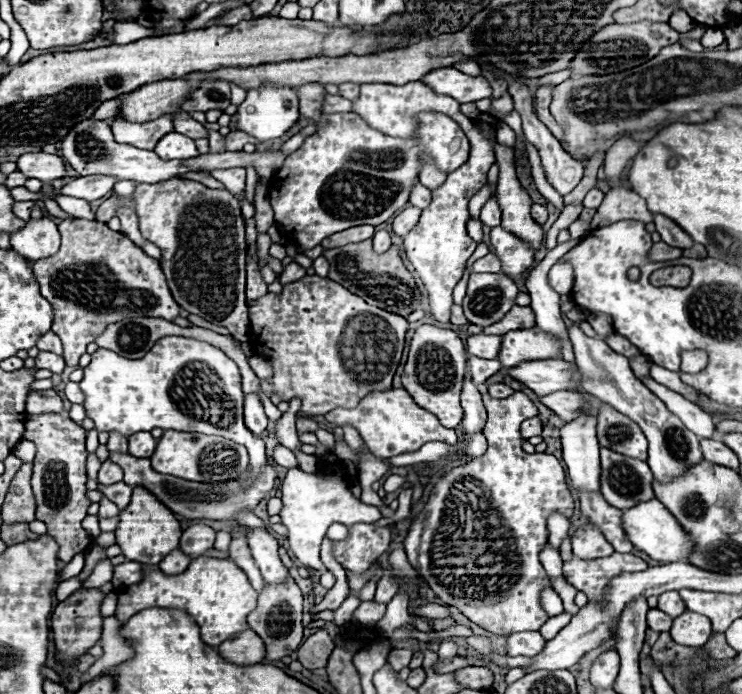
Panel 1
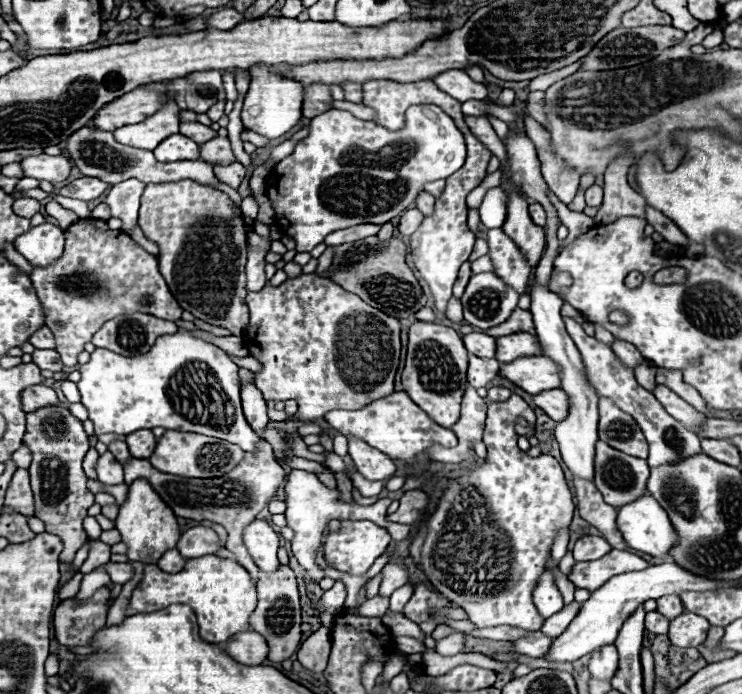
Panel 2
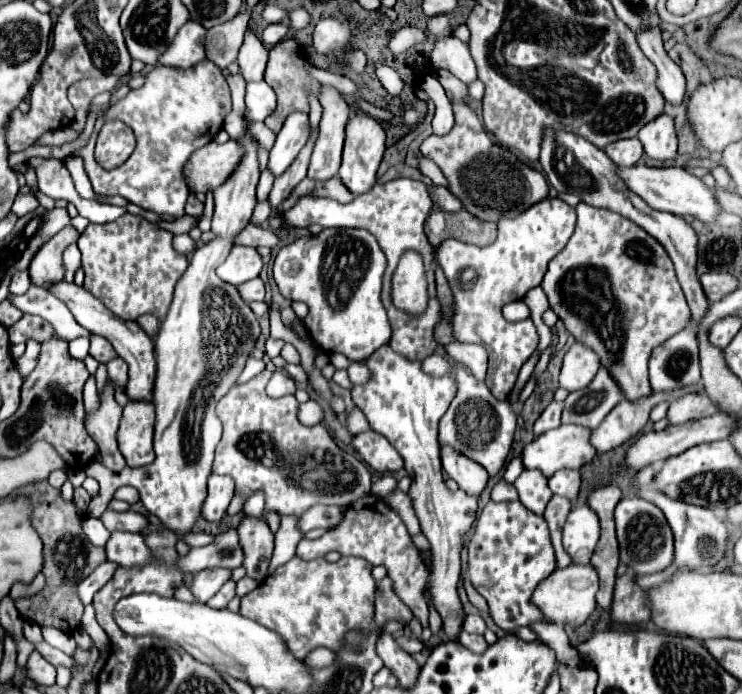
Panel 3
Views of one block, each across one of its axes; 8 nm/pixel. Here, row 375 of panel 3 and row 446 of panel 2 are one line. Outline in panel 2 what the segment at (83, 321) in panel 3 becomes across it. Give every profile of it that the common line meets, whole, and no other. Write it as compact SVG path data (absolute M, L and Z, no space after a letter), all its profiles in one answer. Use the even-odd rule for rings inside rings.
M140 430L136 434L128 434L126 442L128 442L132 458L150 458L156 448L156 438L152 430Z

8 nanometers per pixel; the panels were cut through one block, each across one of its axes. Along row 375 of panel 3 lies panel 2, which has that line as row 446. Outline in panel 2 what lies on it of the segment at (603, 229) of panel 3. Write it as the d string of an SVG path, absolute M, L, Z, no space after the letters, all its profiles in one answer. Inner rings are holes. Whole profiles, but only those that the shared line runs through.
M600 398L598 410L600 410L600 424L598 424L600 440L620 452L646 460L648 442L640 426L636 426L634 418L618 410L618 406L608 402L608 398Z

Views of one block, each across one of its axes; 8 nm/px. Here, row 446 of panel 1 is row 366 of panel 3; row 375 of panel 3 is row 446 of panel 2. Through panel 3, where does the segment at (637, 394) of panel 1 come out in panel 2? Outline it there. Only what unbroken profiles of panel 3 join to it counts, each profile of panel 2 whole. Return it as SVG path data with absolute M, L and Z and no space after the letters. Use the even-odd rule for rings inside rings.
M564 318L566 322L566 330L570 334L570 338L574 340L580 356L582 356L582 364L584 364L584 372L586 372L586 380L590 382L590 386L594 386L598 396L610 398L620 410L624 410L626 414L630 414L638 426L642 428L648 444L650 444L650 456L648 456L648 466L658 468L664 464L676 464L684 458L696 456L700 454L700 438L688 430L686 426L682 426L682 422L676 422L676 418L672 418L664 406L660 406L660 402L654 398L652 392L648 392L646 388L642 388L636 378L634 372L628 370L620 358L616 358L616 354L612 352L610 346L598 342L596 338L588 336L582 326L578 322L574 322L572 318Z

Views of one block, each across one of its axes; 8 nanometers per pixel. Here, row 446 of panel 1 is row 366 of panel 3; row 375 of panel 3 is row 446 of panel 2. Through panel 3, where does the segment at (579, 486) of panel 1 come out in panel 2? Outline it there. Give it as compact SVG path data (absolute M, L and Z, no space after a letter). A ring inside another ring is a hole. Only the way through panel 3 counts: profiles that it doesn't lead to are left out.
M534 278L530 284L530 296L532 296L532 316L534 316L534 324L536 324L536 334L542 340L542 346L548 350L548 358L556 360L556 364L560 364L562 368L562 390L570 396L570 414L564 422L558 422L556 426L556 440L560 444L560 452L562 452L562 460L564 464L570 468L572 476L582 478L582 480L594 480L594 456L596 456L596 442L598 442L598 396L596 392L588 386L586 378L584 378L584 366L582 366L582 358L580 352L576 350L572 338L568 336L566 328L564 328L564 320L560 316L560 308L562 308L562 298L546 288L542 288L538 284L538 280Z

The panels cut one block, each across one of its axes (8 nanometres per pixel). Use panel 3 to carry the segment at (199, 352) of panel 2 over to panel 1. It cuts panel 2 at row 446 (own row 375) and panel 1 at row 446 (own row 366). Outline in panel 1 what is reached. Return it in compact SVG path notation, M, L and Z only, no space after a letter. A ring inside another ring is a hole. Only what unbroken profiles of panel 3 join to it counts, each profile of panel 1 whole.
M168 336L160 338L160 342L156 342L154 348L140 360L130 360L112 350L98 348L92 354L92 362L84 368L80 388L84 392L86 414L94 420L98 432L118 432L130 436L136 432L150 432L152 428L162 428L224 436L246 446L250 466L254 470L260 470L266 464L264 442L256 438L242 420L244 394L240 388L240 370L234 360L230 360L216 346L194 338ZM208 366L216 370L216 376L222 382L210 384L210 380L204 378L204 368L210 370ZM232 402L236 406L236 422Z

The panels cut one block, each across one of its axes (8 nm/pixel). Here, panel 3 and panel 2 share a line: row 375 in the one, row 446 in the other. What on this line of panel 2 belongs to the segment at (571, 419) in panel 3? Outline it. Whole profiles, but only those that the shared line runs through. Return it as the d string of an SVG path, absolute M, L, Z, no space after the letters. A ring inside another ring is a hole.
M598 440L596 444L596 462L594 462L594 484L602 492L604 500L616 508L630 504L638 500L640 496L648 494L646 482L650 478L650 468L646 462L640 462L640 458L632 458L628 454L620 454L618 450L612 450L610 446L604 446L604 442Z

